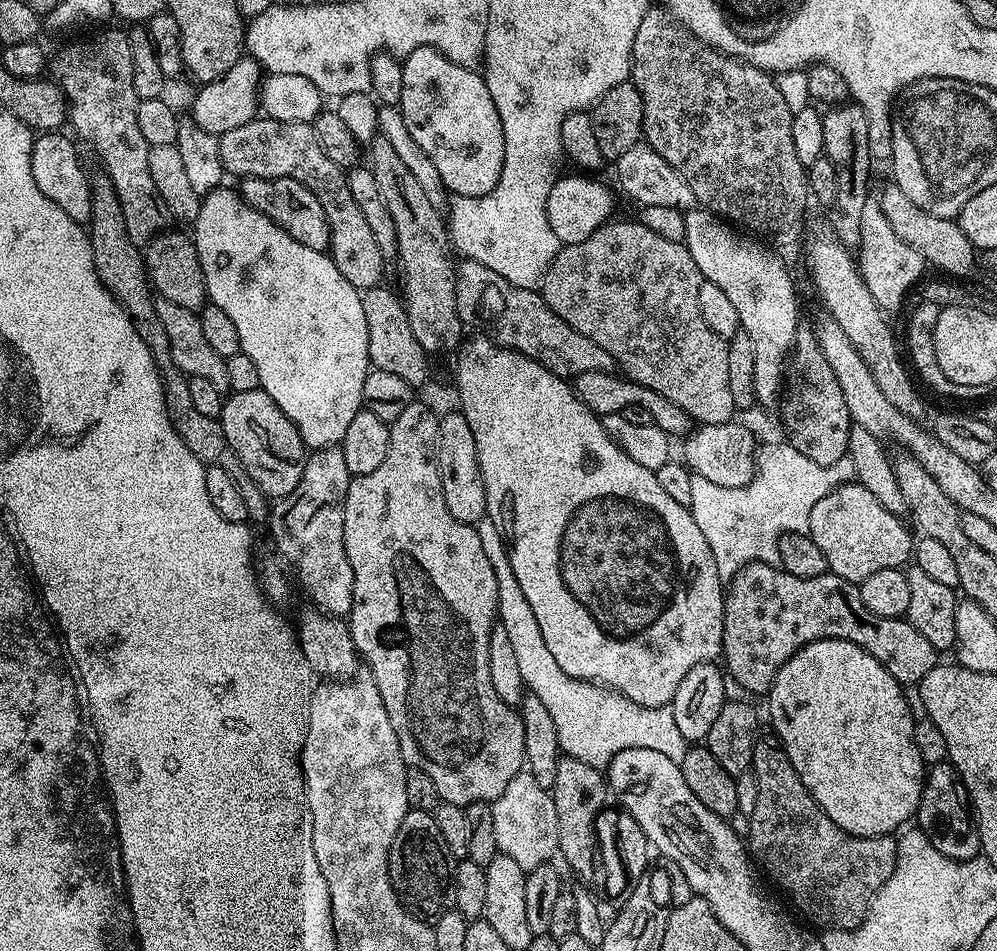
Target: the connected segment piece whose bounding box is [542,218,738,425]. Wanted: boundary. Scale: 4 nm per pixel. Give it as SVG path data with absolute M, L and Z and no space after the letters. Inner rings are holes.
M616 218L595 229L584 242L561 247L552 260L552 265L544 272L542 295L544 301L550 306L550 310L554 310L554 314L558 314L558 318L562 318L562 322L566 322L566 326L574 326L574 330L578 330L578 334L586 334L586 338L590 338L590 342L598 342L598 346L602 346L602 350L606 350L606 354L610 354L610 358L614 358L616 368L627 379L634 380L636 383L662 394L662 398L670 398L670 402L674 402L674 406L682 406L682 410L686 410L688 417L697 425L727 424L738 412L729 387L728 341L723 340L718 334L714 334L714 330L710 330L710 326L706 326L706 321L702 319L702 310L698 310L698 290L701 283L702 277L698 270L698 262L694 262L687 243L664 238L662 234L655 233L641 222L634 224L630 220Z

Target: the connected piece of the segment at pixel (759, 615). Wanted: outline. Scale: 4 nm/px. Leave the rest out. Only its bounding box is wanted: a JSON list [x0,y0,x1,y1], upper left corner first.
[722,564,938,693]

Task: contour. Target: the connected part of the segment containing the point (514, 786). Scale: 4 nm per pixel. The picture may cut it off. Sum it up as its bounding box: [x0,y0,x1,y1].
[491,770,558,874]

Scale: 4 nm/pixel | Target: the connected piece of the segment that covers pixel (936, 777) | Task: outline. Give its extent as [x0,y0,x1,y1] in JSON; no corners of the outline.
[914,762,981,860]

